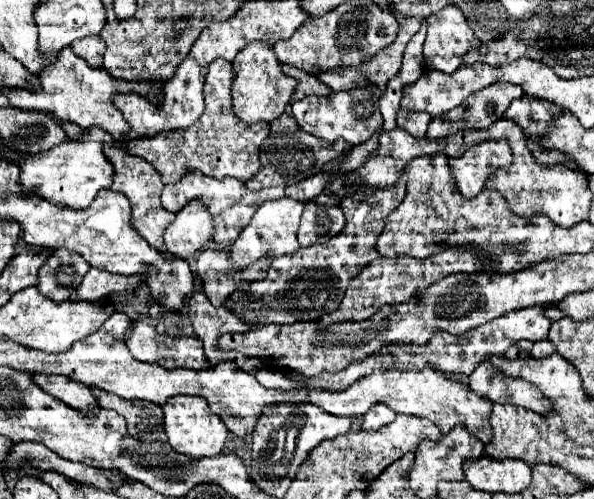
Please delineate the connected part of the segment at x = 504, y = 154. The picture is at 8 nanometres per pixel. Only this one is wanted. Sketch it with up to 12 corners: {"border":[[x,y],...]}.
{"border":[[482,141],[450,159],[456,189],[472,199],[498,169],[508,141]]}

